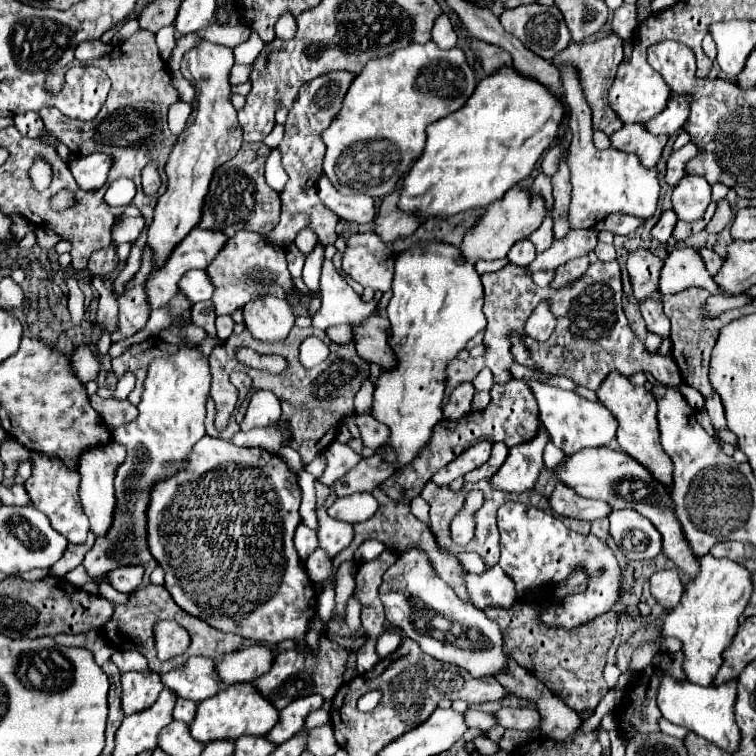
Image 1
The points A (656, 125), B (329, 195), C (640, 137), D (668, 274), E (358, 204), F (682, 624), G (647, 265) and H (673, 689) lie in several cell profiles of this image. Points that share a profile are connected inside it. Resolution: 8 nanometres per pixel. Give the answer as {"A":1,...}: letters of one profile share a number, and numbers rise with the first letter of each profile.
{"A":1,"B":2,"C":3,"D":4,"E":2,"F":5,"G":6,"H":7}

